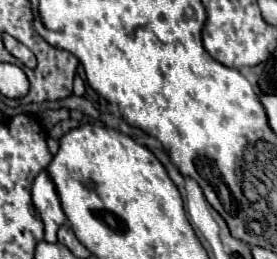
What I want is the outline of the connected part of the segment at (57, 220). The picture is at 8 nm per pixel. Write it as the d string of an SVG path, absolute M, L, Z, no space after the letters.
M45 169L35 177L31 195L33 195L33 205L37 207L43 223L45 223L45 241L55 243L57 229L59 229L59 225L65 223L65 213L63 213L59 195L57 195L57 189Z

